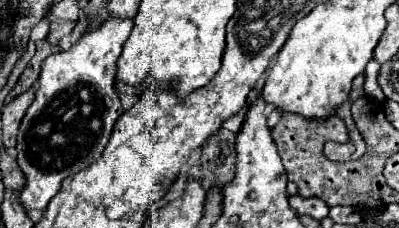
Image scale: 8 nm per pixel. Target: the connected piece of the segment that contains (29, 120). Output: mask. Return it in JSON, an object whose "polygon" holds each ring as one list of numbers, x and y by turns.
{"polygon":[[106,19,100,29,80,37,80,41,74,43,70,51,54,53,42,63,36,97,22,119,20,133,18,133,18,145,16,145,18,165,24,171,26,181,28,181,22,193,18,195,18,201,26,211,46,209,50,199,60,191,60,183,66,177,76,175,78,171,86,169,88,165,92,165,92,161,96,161,102,155,110,139,112,127,124,111,120,105,120,97,114,91,114,75,116,75,116,59,120,57,122,45,128,39,130,31,132,31,132,19,122,19,122,21]]}

